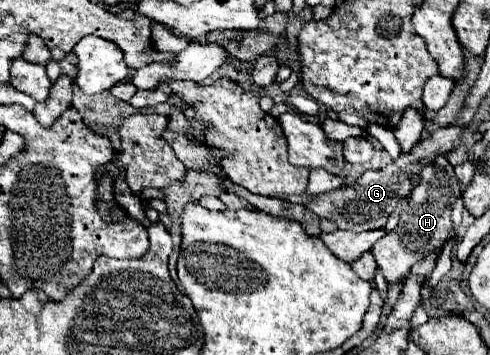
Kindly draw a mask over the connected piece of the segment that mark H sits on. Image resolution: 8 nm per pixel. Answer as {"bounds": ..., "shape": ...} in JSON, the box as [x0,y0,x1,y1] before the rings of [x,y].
{"bounds":[372,155,462,283],"shape":[[[440,155],[440,157],[436,157],[436,161],[424,165],[422,179],[414,187],[410,201],[406,203],[406,209],[400,215],[398,227],[394,231],[386,233],[372,247],[372,255],[388,283],[396,283],[398,279],[404,279],[408,275],[410,267],[414,263],[418,263],[426,253],[444,247],[444,243],[452,235],[452,221],[450,221],[452,203],[460,195],[462,195],[462,187],[456,181],[454,167],[448,163],[448,159],[444,155]]]}

